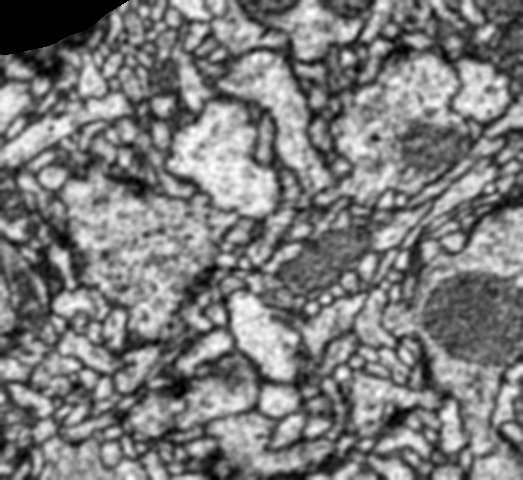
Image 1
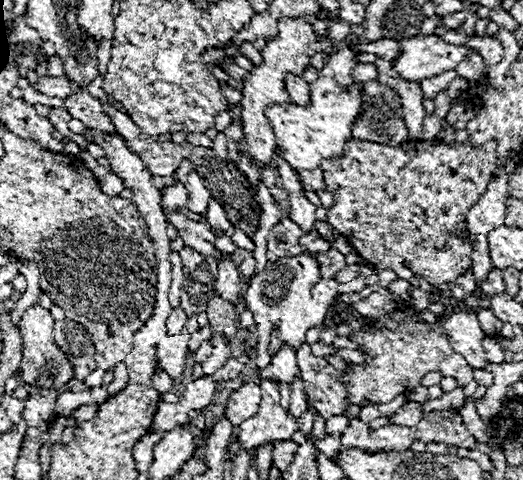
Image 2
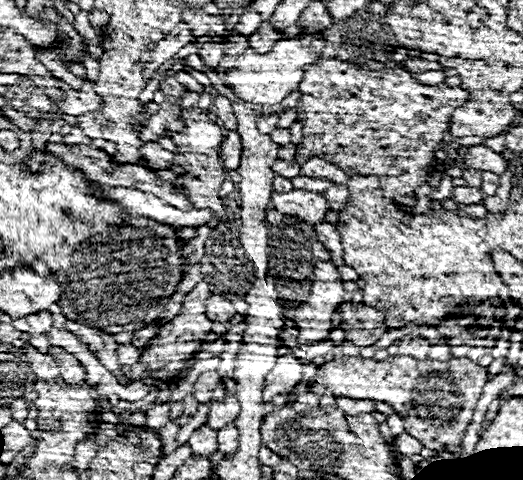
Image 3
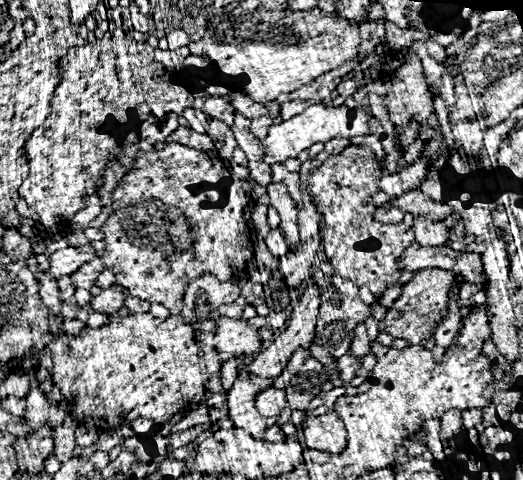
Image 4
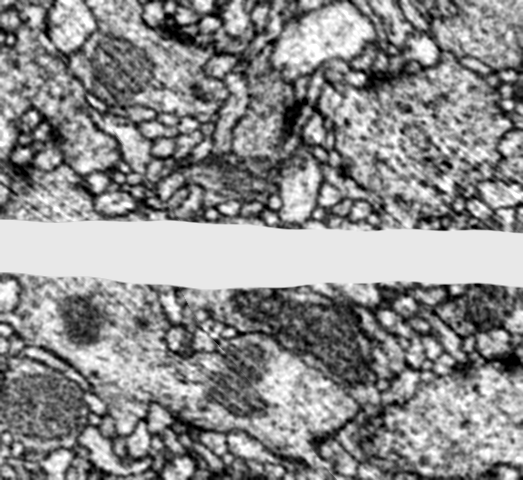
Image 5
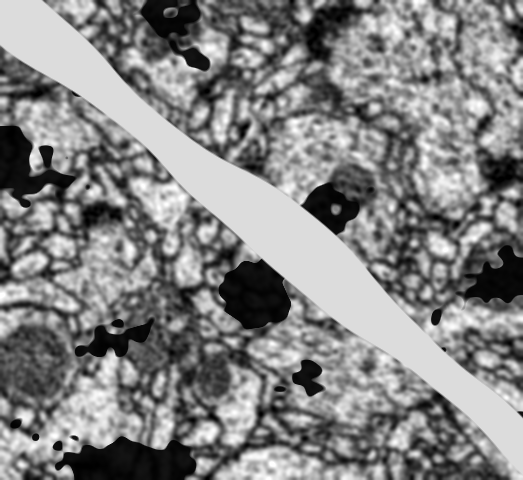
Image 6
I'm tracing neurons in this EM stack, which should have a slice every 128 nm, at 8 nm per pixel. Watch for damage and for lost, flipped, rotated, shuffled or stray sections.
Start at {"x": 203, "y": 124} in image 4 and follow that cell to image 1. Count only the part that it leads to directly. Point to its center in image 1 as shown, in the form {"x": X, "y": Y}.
{"x": 62, "y": 121}

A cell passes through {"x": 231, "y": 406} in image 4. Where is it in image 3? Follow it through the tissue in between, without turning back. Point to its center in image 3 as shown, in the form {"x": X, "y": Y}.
{"x": 305, "y": 285}

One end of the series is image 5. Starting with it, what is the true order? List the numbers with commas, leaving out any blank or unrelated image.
5, 1, 2, 3, 6, 4

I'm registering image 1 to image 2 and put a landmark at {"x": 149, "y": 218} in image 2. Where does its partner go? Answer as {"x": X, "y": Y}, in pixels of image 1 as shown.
{"x": 418, "y": 274}

